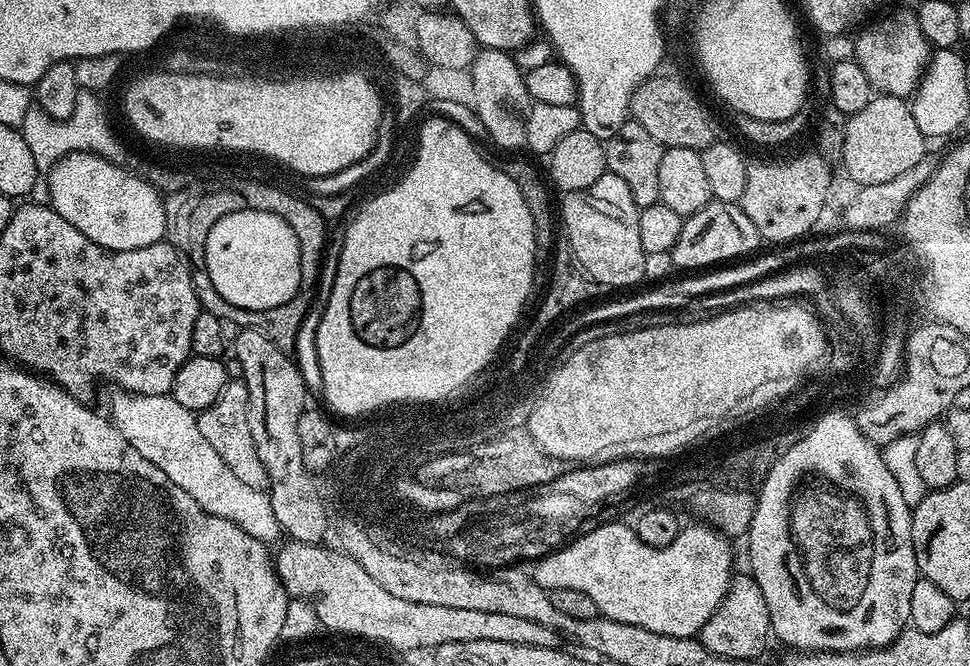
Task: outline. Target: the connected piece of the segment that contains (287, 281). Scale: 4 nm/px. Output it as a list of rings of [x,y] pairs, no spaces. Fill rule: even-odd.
[[[247,208],[218,218],[210,226],[203,253],[202,268],[208,272],[210,282],[234,306],[268,310],[289,302],[301,291],[298,238],[273,212]]]

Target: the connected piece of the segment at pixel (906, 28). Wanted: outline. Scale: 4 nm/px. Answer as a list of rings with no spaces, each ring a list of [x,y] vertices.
[[[909,10],[896,12],[877,24],[871,24],[863,29],[865,32],[860,37],[855,37],[854,59],[862,66],[862,70],[866,70],[866,78],[870,78],[877,93],[911,97],[919,86],[930,59],[930,45],[924,36],[920,19],[915,11]]]

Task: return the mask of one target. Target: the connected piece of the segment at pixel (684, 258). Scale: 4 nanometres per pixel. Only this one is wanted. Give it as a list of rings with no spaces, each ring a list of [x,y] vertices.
[[[721,200],[698,210],[693,216],[684,217],[684,225],[678,234],[678,242],[674,242],[670,259],[684,270],[708,270],[725,262],[736,262],[748,258],[756,247],[761,247],[762,241],[754,222],[746,218],[739,204],[727,204]]]

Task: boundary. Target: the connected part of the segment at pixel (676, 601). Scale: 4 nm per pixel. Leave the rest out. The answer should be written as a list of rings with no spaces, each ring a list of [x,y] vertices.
[[[695,522],[681,527],[678,538],[670,546],[655,548],[646,546],[638,538],[635,527],[624,524],[604,524],[588,533],[577,535],[571,542],[555,552],[535,561],[534,579],[546,589],[582,590],[598,606],[600,615],[609,616],[618,622],[630,622],[634,626],[646,626],[654,634],[670,634],[674,638],[696,636],[710,622],[718,606],[726,598],[728,587],[734,579],[732,572],[733,541],[723,532],[704,522]]]

